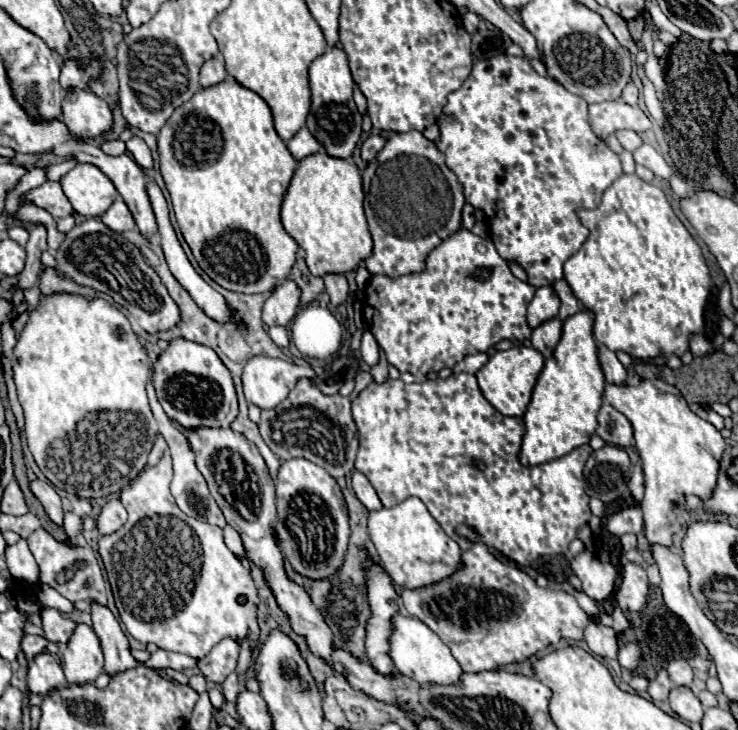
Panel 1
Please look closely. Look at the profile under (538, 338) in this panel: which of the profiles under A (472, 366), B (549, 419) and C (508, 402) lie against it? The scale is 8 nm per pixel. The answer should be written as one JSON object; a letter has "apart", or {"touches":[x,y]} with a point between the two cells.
{"A":"apart","B":{"touches":[557,343]},"C":{"touches":[539,351]}}

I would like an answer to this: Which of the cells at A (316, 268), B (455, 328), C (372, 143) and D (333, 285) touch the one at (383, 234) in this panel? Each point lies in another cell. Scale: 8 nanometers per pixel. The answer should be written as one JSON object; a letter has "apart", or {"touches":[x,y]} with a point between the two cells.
{"A":{"touches":[365,217]},"B":{"touches":[424,260]},"C":{"touches":[377,153]},"D":"apart"}

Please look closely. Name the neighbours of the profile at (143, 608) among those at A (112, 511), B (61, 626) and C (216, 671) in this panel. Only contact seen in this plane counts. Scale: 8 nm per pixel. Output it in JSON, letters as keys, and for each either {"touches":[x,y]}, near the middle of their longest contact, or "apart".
{"A":{"touches":[126,517]},"B":"apart","C":{"touches":[217,643]}}

